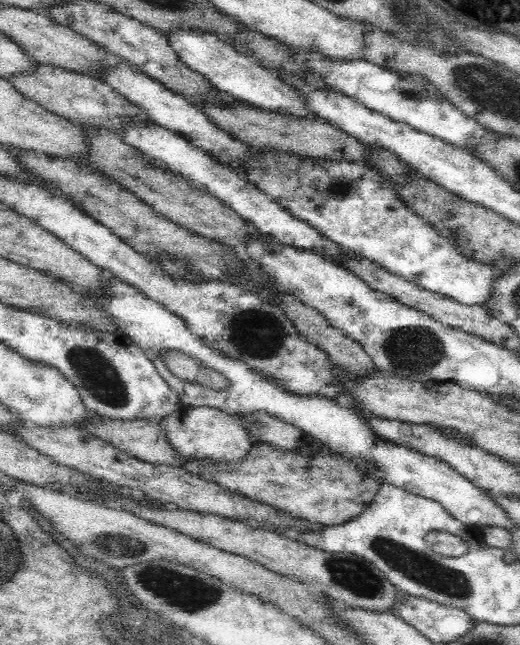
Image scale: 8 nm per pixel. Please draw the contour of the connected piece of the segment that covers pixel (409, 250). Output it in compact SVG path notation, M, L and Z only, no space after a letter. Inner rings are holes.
M249 145L248 152L246 152L246 156L244 156L243 160L245 161L240 164L240 169L242 169L242 174L240 174L240 176L244 177L246 182L252 183L252 185L258 187L260 191L264 191L264 193L268 196L275 198L276 202L280 202L280 205L284 206L284 209L290 211L294 217L302 219L302 221L314 227L320 235L324 235L325 238L328 238L332 242L338 244L340 248L377 263L377 265L382 267L382 269L388 270L388 273L404 278L409 282L415 283L421 288L429 290L430 292L442 294L444 297L451 298L460 304L468 306L487 306L487 300L492 296L493 286L491 286L491 284L496 282L496 278L498 278L498 275L492 266L467 260L462 254L459 254L459 252L455 249L455 246L452 245L448 239L440 236L438 231L435 228L432 228L431 224L428 224L421 216L417 216L417 214L413 212L413 210L409 208L403 200L401 200L399 194L395 192L394 183L376 173L372 167L359 164L358 162L327 160L327 158L322 158L322 160L313 160L313 158L299 156L299 154L291 154L285 152L285 150L260 150L251 148Z

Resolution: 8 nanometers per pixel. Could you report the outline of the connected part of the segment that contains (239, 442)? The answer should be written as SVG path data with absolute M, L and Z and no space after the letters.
M182 405L179 410L174 410L163 419L161 428L167 436L169 446L172 446L172 449L185 460L199 458L203 462L206 460L237 462L252 448L252 442L234 415L210 406L188 407Z

